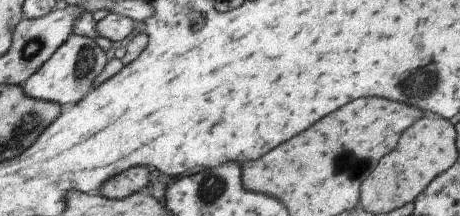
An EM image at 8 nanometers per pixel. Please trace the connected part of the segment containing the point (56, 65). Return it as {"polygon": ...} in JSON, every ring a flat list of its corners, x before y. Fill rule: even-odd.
{"polygon":[[72,33,55,51,50,58,22,84,23,91,32,98,52,101,63,108,79,103,93,88,93,82,103,71,106,53,94,39]]}

